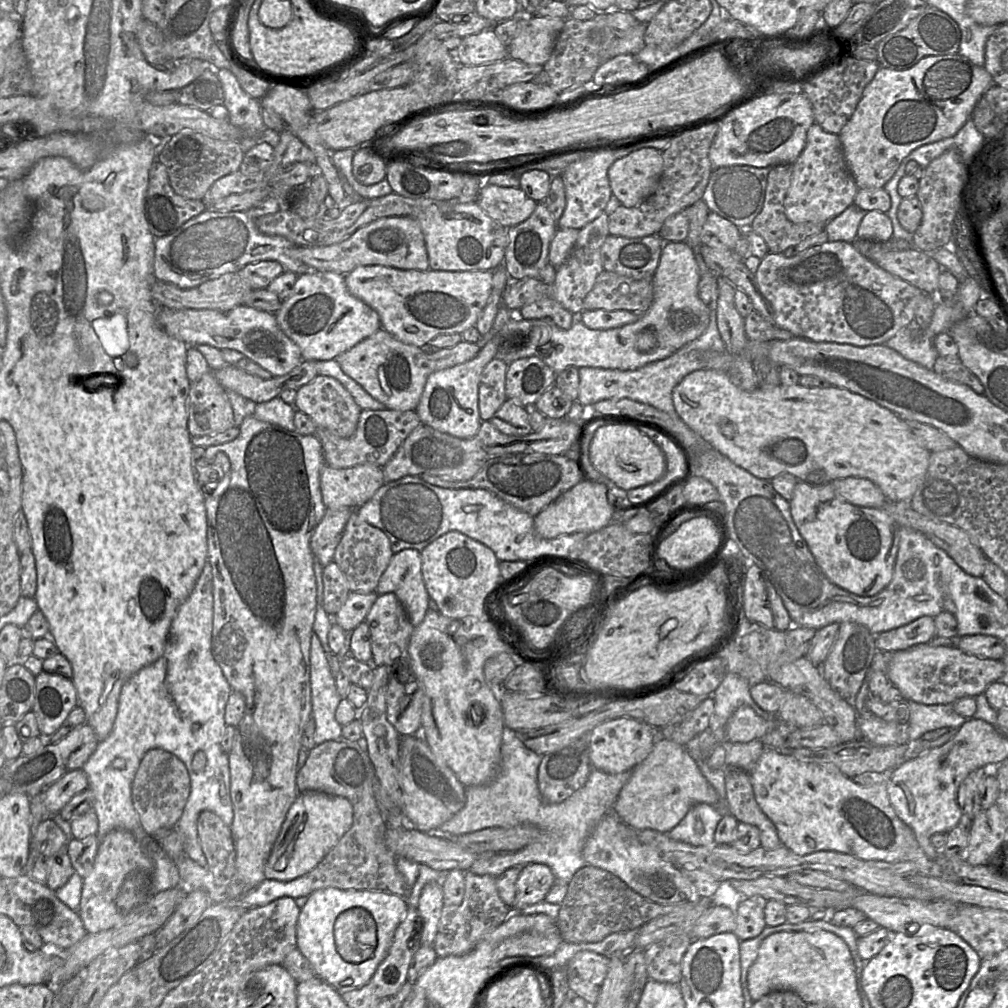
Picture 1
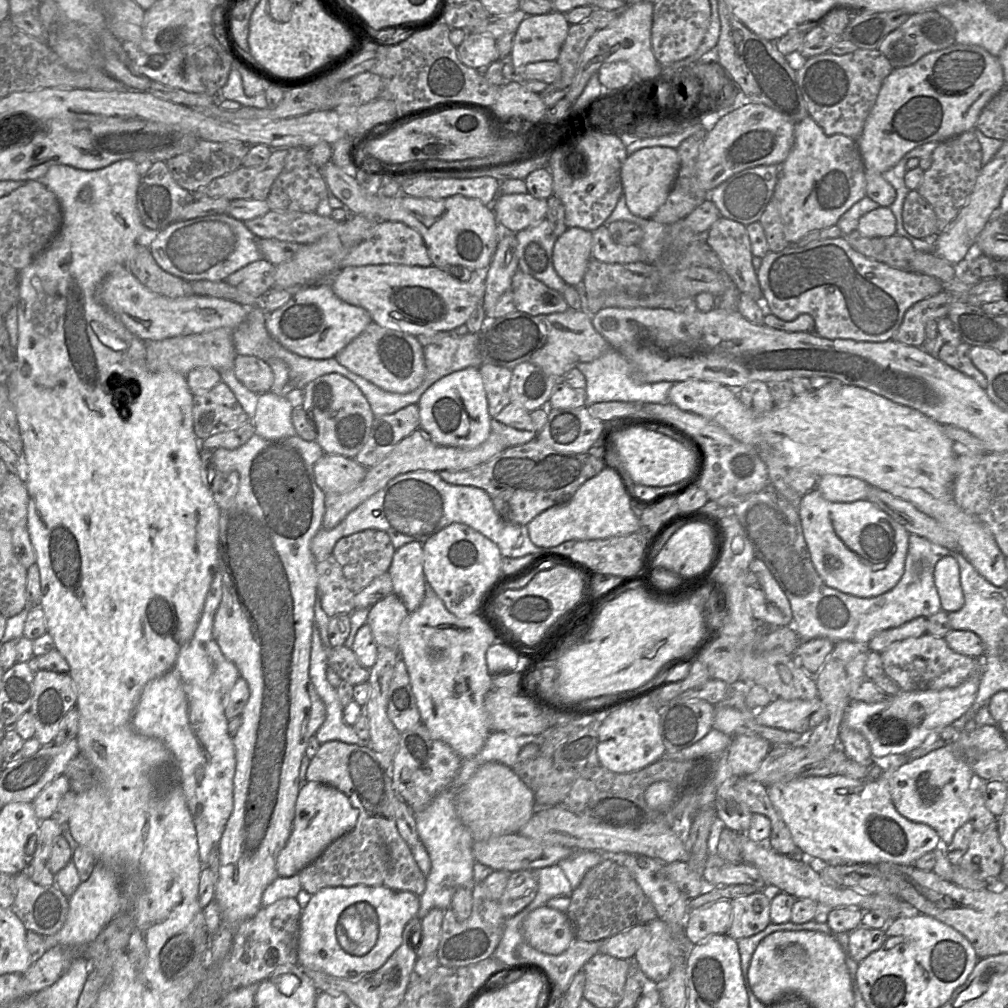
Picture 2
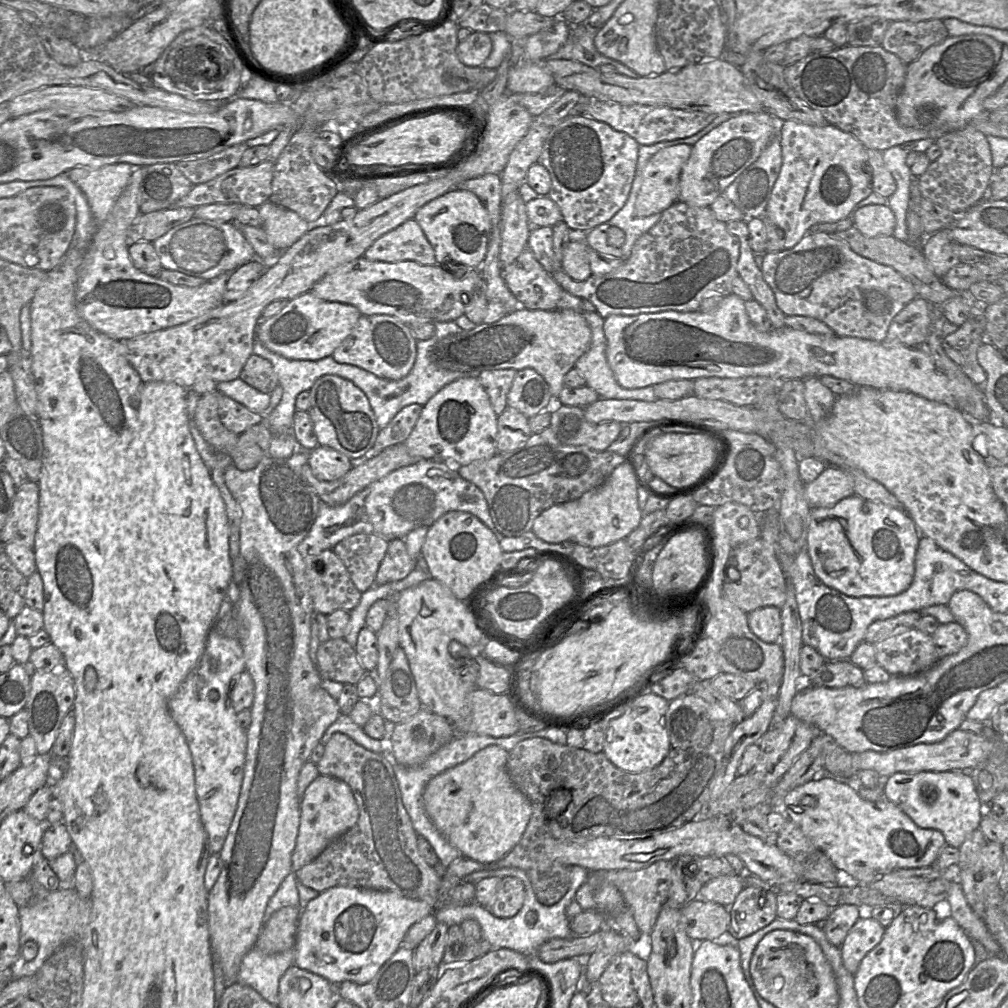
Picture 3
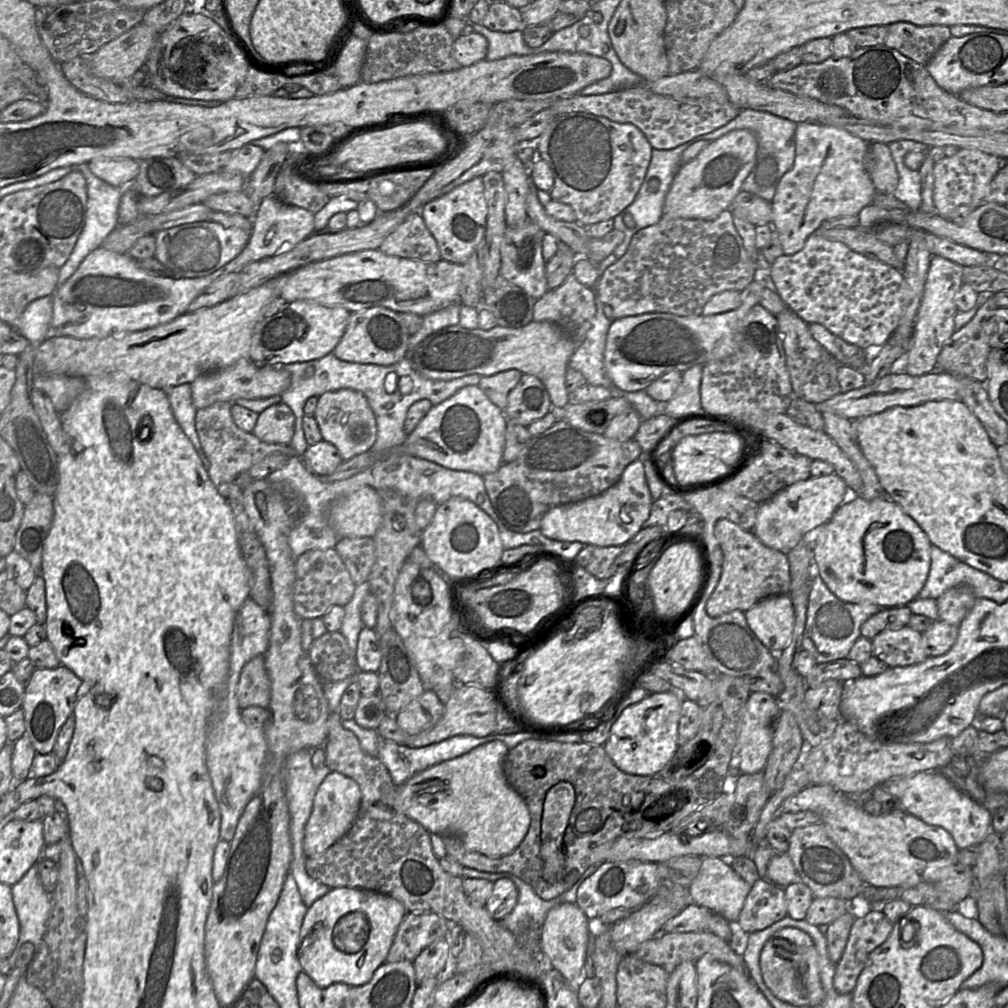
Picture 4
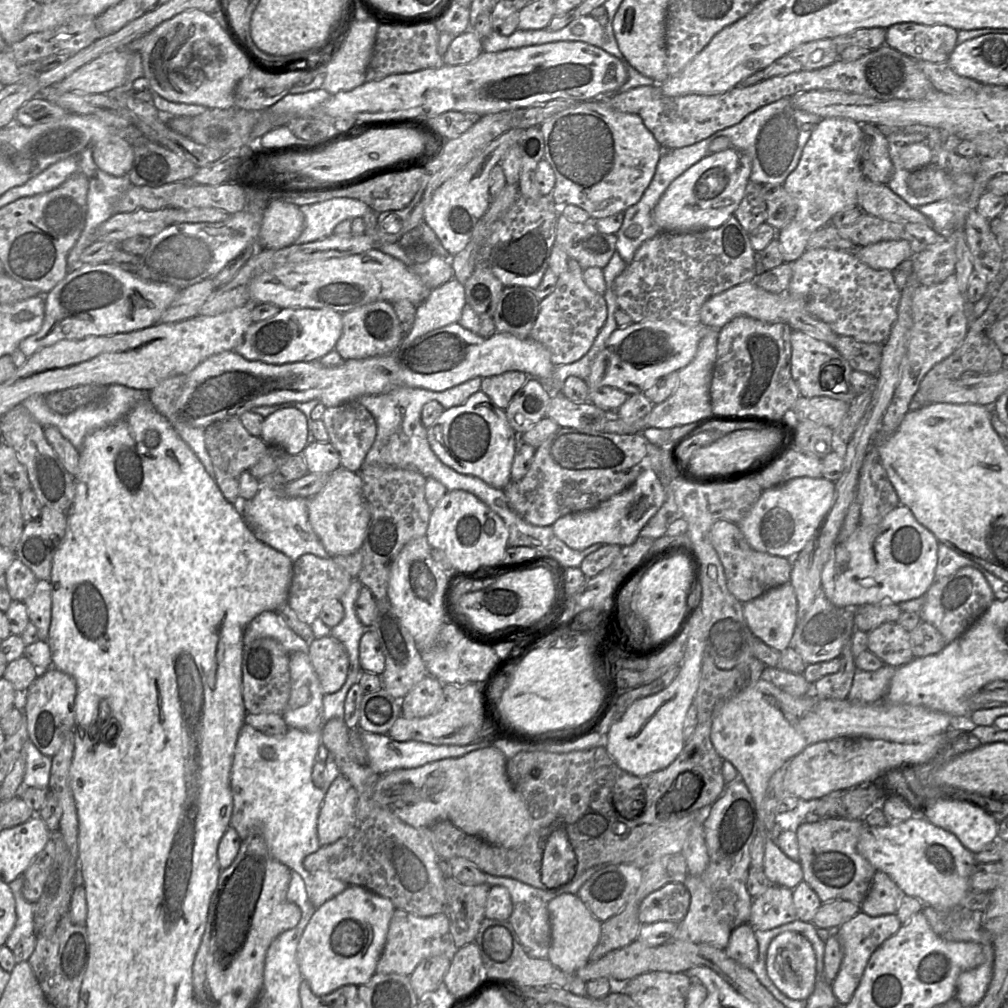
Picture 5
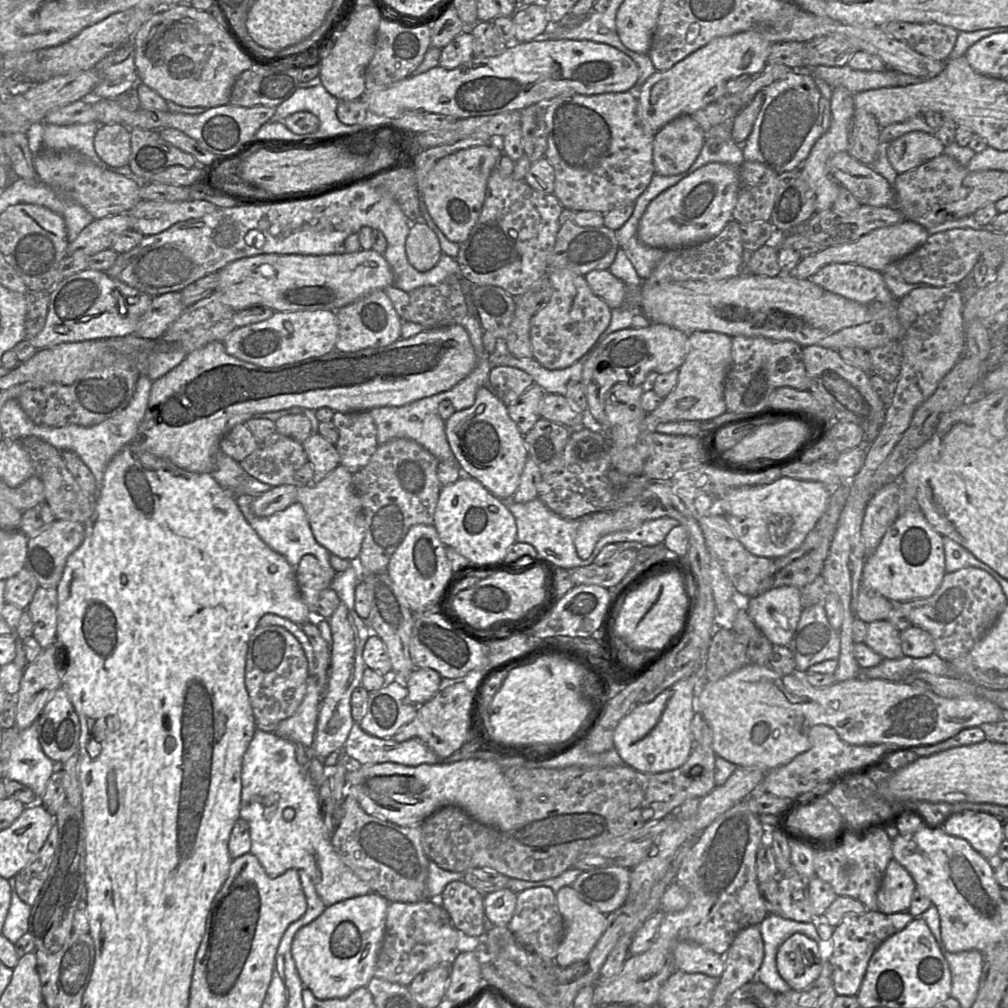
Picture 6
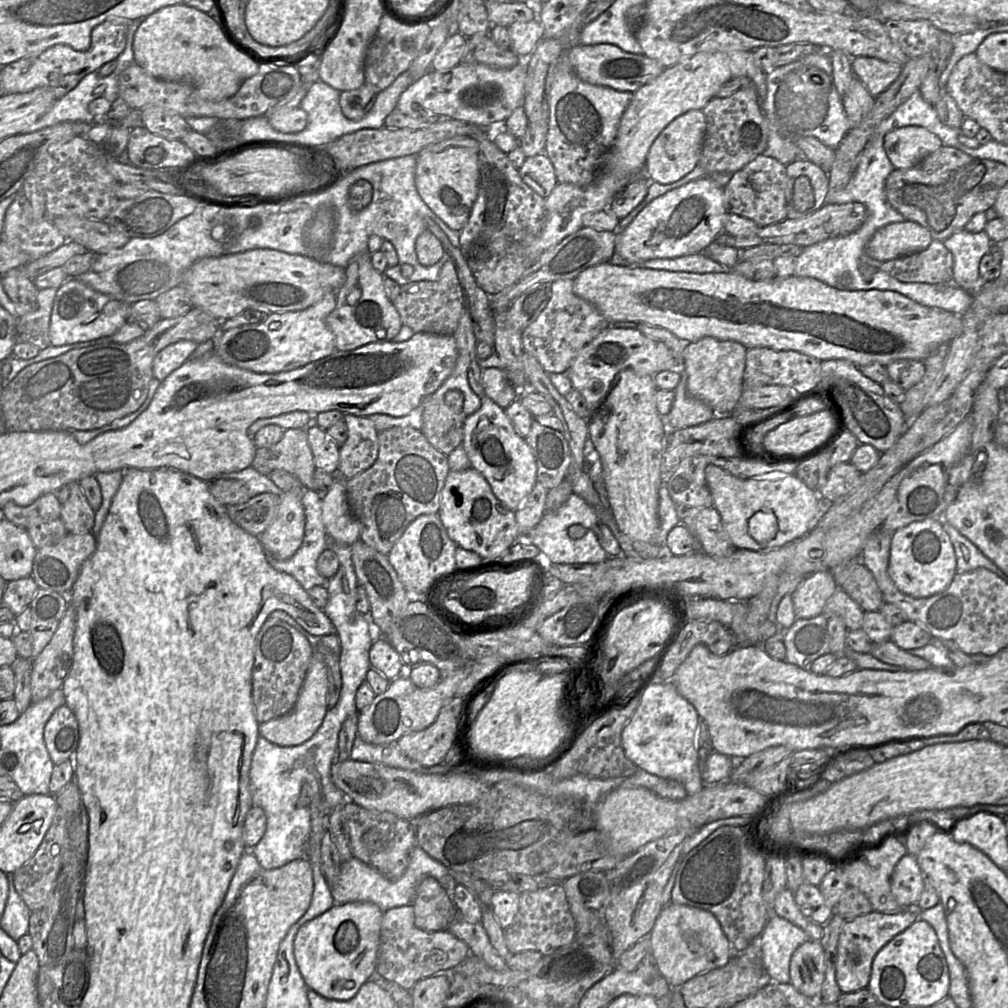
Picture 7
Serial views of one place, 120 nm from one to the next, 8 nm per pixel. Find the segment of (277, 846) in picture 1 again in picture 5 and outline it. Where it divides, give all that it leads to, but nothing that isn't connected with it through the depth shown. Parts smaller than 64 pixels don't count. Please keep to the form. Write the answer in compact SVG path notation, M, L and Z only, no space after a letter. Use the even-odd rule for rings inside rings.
M343 775L337 777L326 790L321 805L317 835L321 847L345 836L355 821L357 792Z

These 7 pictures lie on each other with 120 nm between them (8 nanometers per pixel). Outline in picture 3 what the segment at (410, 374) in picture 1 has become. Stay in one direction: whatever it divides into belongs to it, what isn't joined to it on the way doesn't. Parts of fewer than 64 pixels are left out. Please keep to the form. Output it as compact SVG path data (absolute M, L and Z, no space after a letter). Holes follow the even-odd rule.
M361 315L350 334L331 356L337 363L356 366L379 378L399 380L408 375L415 363L416 340L409 326L393 316Z

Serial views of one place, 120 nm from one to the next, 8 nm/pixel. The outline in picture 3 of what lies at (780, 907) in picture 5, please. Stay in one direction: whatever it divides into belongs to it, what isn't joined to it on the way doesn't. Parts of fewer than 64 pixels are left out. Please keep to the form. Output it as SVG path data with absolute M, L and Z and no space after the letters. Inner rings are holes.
M744 887L730 906L731 935L740 940L777 918L777 894L760 887Z

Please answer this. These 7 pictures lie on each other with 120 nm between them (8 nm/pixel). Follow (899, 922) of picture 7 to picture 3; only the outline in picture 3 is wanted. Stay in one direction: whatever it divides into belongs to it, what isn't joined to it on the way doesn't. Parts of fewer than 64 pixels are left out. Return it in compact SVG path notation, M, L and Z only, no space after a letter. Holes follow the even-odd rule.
M860 917L850 928L840 947L842 964L849 973L855 975L862 959L880 943L884 932L885 927L872 917Z

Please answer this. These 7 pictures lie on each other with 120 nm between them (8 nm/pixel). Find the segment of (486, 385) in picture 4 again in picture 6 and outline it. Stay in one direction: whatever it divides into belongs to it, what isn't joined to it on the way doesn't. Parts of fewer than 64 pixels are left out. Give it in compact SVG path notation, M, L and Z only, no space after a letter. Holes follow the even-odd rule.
M498 366L490 370L486 387L509 406L533 384L532 377L526 372L514 367Z

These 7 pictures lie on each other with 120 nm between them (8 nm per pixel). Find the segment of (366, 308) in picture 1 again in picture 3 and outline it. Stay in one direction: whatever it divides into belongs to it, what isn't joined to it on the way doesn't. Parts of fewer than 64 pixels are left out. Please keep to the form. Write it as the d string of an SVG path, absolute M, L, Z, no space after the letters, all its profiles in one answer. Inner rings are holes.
M306 292L288 301L275 315L262 318L256 328L255 338L268 350L291 360L317 361L331 356L350 334L361 313L348 304L329 302Z

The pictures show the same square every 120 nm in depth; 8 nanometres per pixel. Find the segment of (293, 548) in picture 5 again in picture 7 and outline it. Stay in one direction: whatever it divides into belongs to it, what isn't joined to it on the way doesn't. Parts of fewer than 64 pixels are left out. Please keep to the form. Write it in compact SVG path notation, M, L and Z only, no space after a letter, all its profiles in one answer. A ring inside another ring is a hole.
M303 489L302 504L305 531L301 547L287 560L278 560L269 552L266 552L266 559L274 569L290 574L305 590L309 590L318 585L326 586L329 580L317 570L318 557L329 548L329 538L322 520L320 495L312 489Z

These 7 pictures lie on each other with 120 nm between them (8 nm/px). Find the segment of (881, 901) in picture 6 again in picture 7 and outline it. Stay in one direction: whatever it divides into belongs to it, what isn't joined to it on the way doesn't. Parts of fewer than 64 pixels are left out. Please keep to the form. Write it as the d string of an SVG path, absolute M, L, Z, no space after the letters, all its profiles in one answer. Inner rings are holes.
M906 854L898 861L891 875L890 886L902 908L916 907L924 888L924 874L914 856Z

